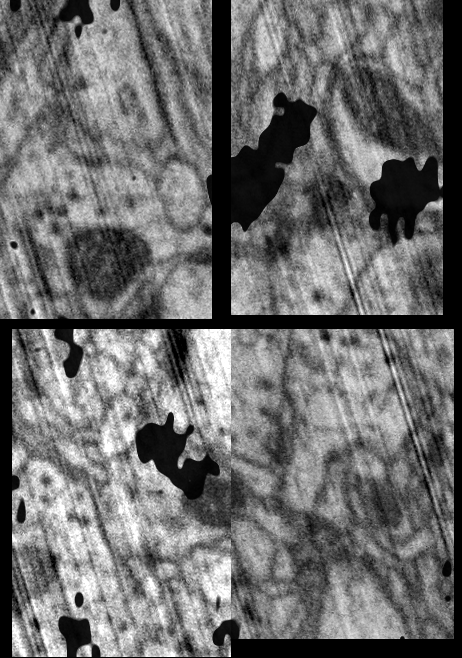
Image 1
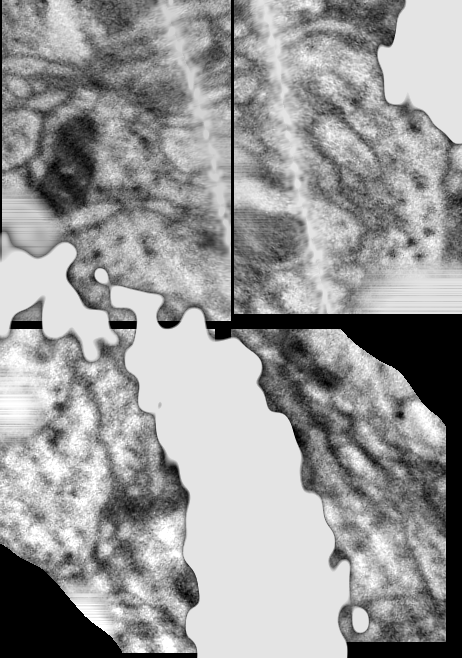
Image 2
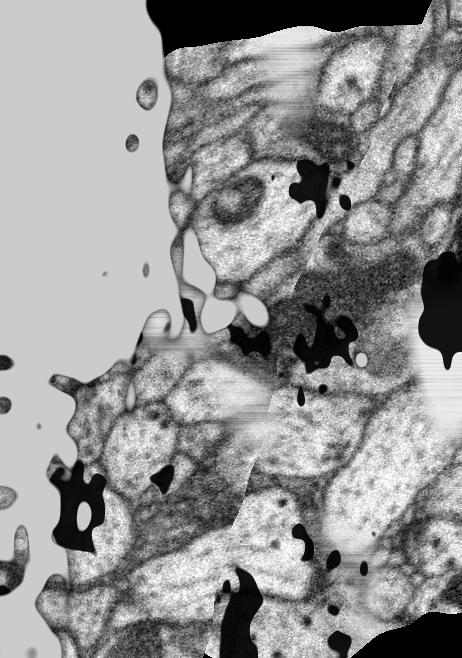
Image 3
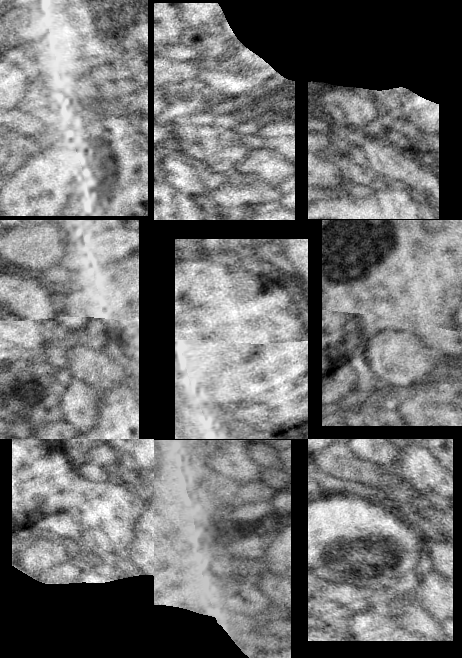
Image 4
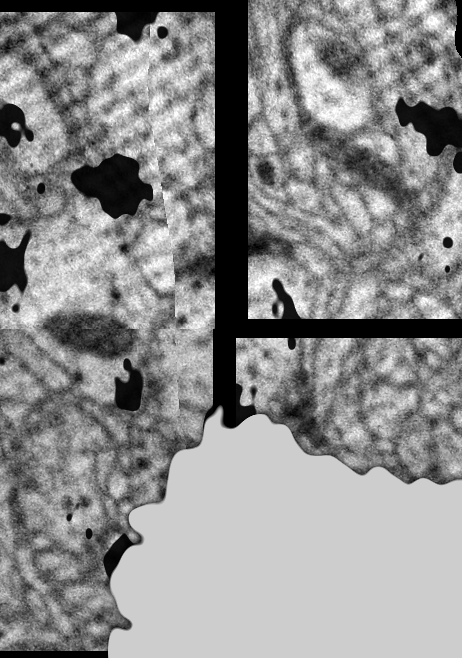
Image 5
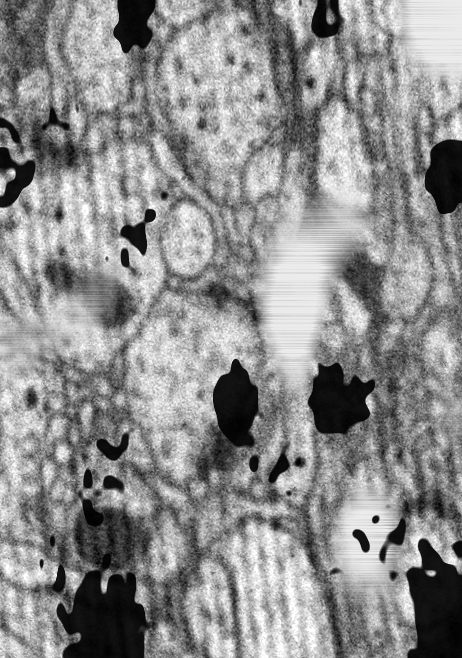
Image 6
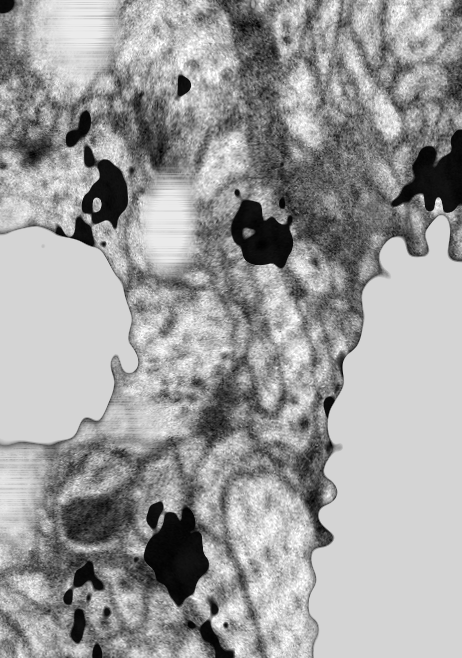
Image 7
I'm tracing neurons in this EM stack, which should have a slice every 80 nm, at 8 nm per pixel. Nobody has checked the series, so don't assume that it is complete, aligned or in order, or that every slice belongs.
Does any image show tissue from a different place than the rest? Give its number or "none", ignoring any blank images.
3

